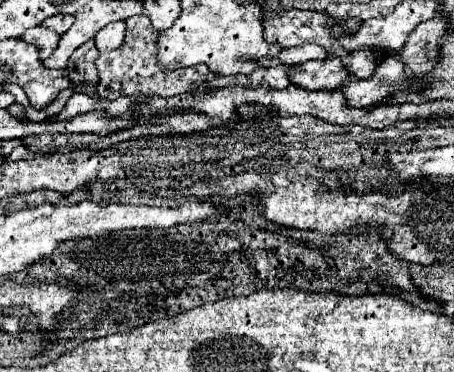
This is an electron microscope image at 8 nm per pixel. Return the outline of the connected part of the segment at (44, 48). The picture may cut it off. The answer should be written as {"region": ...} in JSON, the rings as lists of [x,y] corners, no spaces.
{"region":[[[38,26],[38,28],[32,28],[28,30],[24,36],[22,36],[26,42],[38,46],[40,50],[40,60],[46,60],[58,46],[58,40],[60,36],[52,30],[52,28],[46,28],[46,26]]]}

